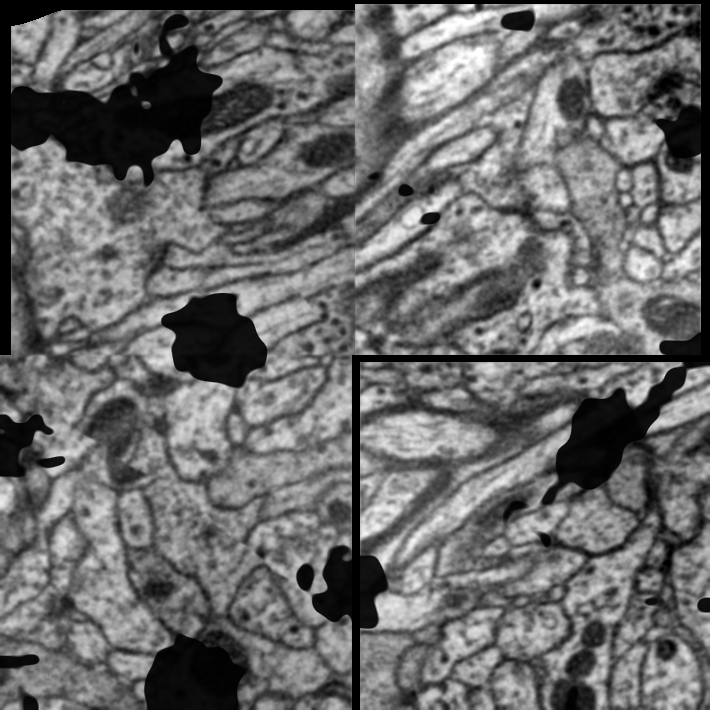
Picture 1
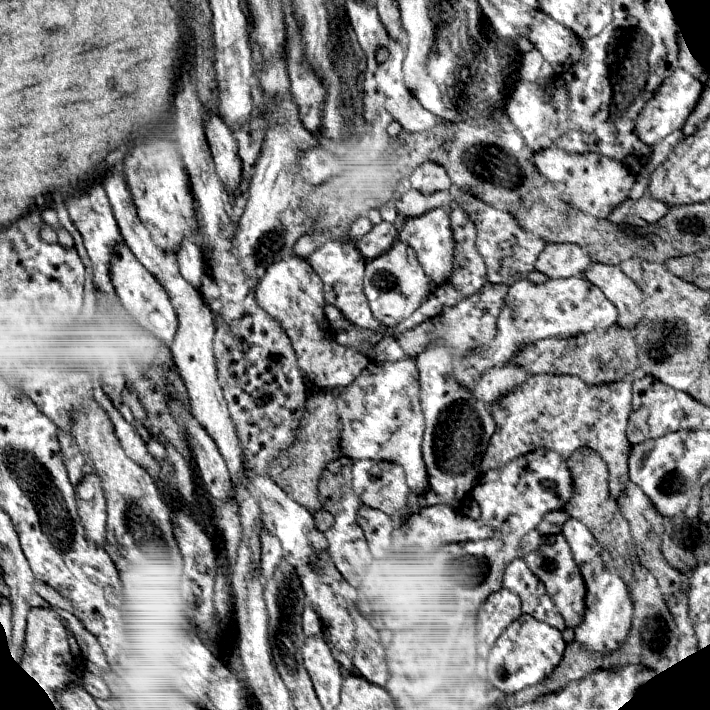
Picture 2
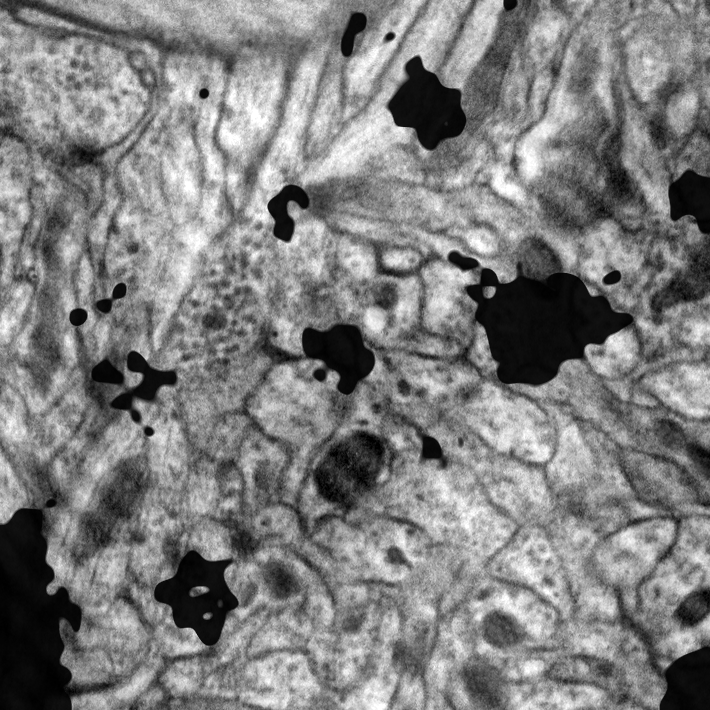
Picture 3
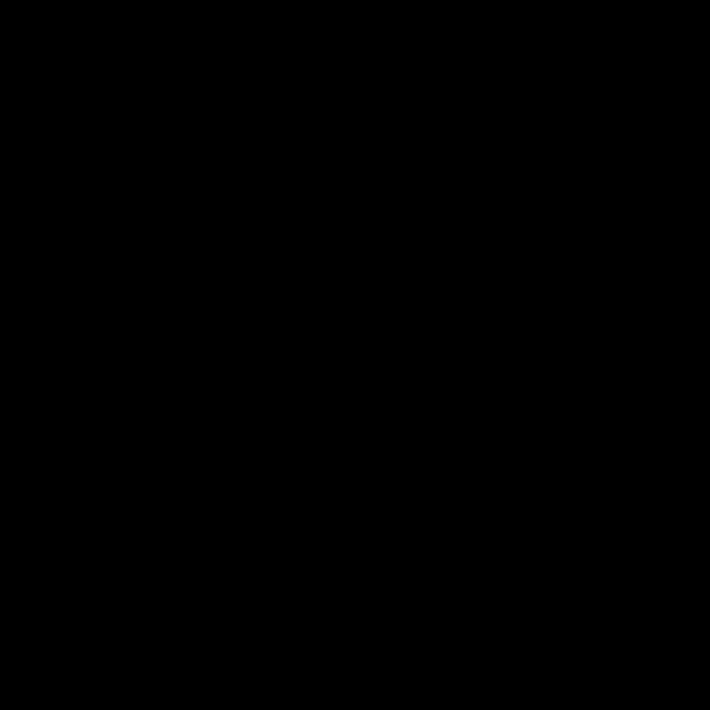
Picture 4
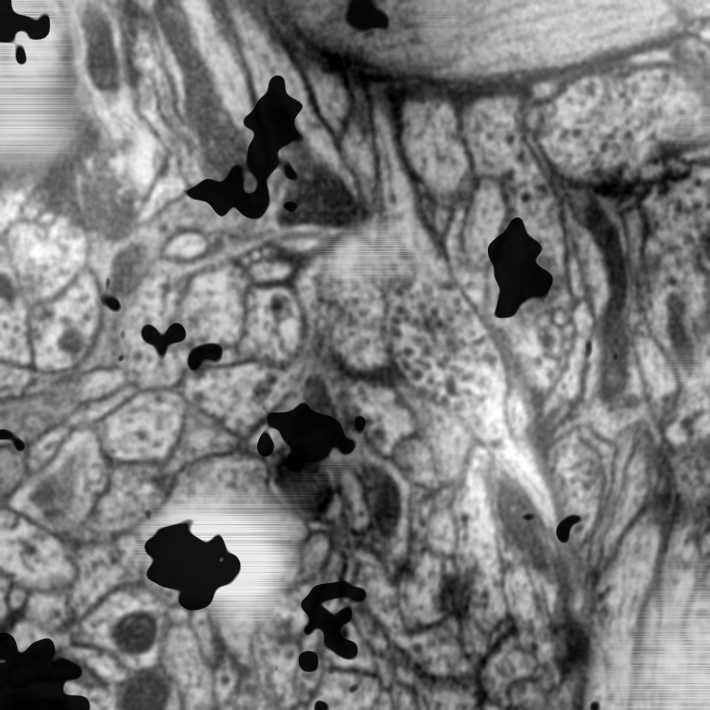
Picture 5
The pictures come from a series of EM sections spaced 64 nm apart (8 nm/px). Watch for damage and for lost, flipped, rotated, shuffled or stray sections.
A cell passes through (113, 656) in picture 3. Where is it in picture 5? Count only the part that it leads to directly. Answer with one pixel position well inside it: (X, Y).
(507, 664)

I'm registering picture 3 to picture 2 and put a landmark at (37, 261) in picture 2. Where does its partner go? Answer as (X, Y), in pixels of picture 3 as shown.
(111, 76)

